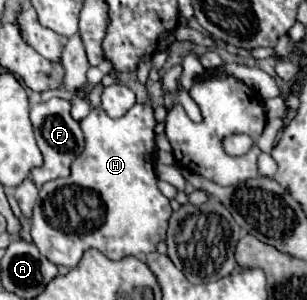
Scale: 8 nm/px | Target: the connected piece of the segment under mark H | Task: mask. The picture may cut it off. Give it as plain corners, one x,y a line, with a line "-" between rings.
134,104
124,116
110,118
102,108
92,108
90,114
80,120
80,128
84,132
84,152
76,156
72,162
72,174
68,178
58,178
54,182
46,182
40,188
38,202
32,214
32,242
38,250
56,266
78,266
82,254
88,248
98,248
112,260
120,260
124,256
146,256
156,250
156,244
166,238
168,218
172,216
170,200
158,190
156,174
154,174
154,114
148,104

